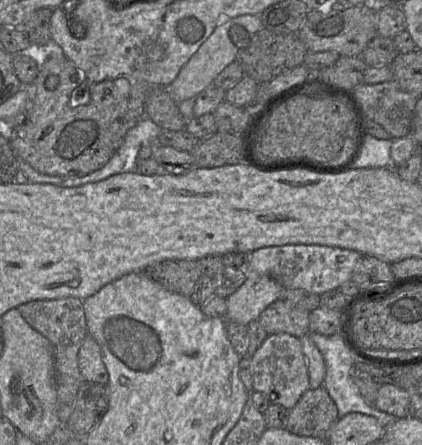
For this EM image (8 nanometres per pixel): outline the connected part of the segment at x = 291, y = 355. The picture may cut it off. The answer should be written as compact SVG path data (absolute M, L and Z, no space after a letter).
M289 334L268 335L250 361L253 391L263 393L270 404L279 404L291 410L310 388L307 362L298 337Z

